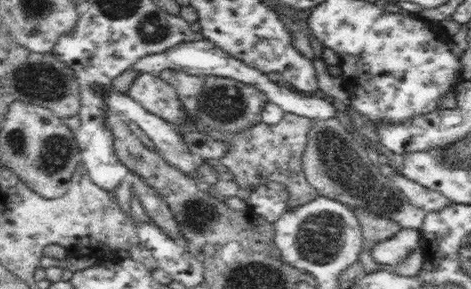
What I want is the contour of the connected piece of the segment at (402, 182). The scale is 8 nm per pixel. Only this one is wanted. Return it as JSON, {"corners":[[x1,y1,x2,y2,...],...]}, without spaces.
{"corners":[[395,174,391,176,391,181,403,194,407,195,407,198,413,205,417,205,419,208,427,211,441,210,443,206,449,206,449,204,454,203,451,199,447,199,445,195,425,188,403,175]]}

